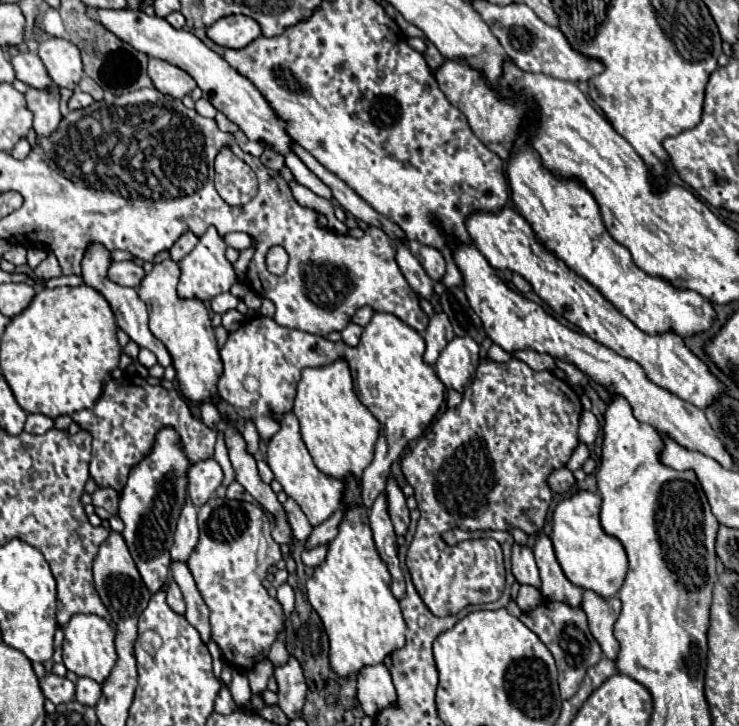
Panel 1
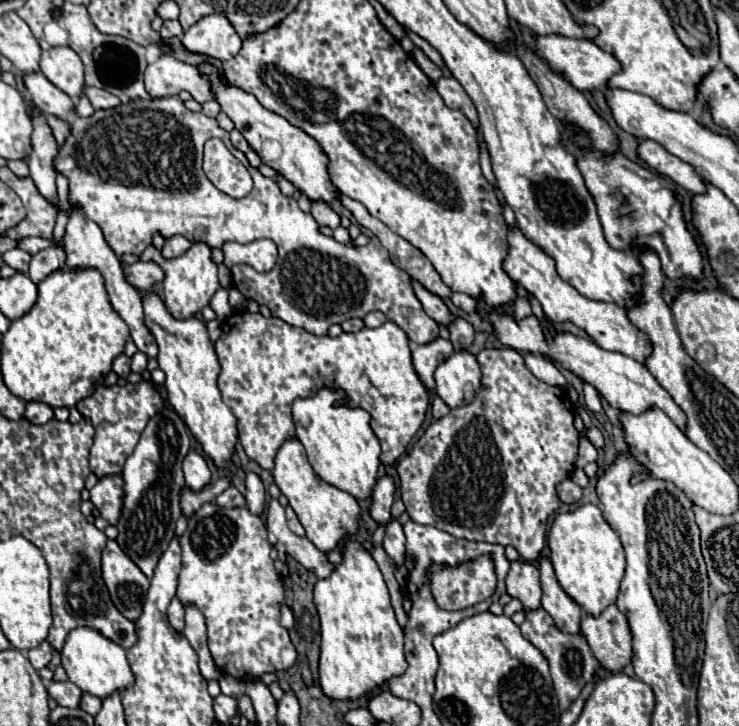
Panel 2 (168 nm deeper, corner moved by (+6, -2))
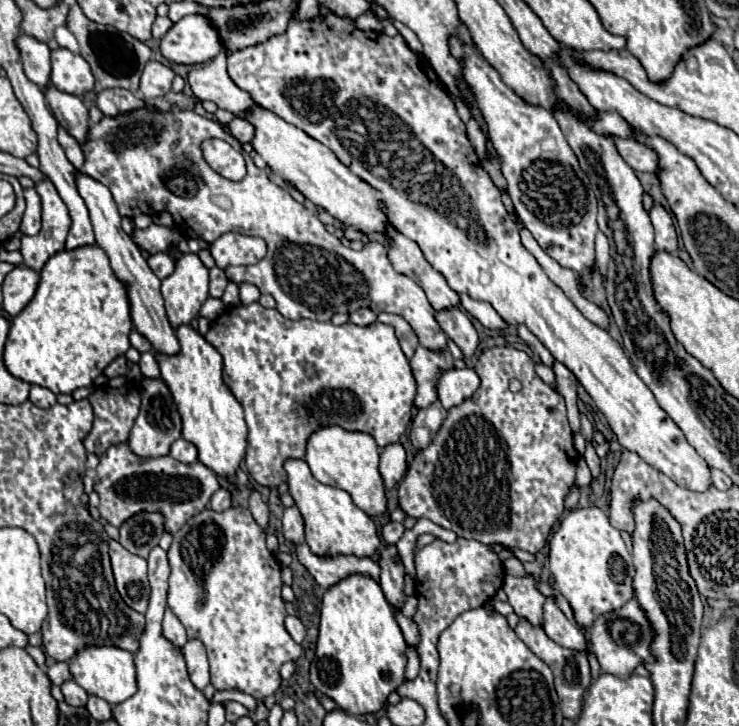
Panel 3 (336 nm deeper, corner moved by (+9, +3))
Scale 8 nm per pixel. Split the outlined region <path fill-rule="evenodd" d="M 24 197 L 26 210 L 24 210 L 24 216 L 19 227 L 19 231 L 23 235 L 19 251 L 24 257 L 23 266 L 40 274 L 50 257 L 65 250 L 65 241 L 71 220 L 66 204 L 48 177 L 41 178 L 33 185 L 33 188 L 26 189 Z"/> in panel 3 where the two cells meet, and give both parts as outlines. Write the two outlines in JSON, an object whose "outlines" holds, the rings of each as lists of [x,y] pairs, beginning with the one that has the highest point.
{"outlines":[[[[48,177],[33,185],[41,200],[41,228],[37,235],[23,235],[21,248],[23,266],[40,274],[50,257],[65,250],[71,224],[68,209]]],[[[34,188],[26,189],[24,197],[26,210],[24,210],[19,231],[26,236],[37,235],[41,228],[41,200]]]]}

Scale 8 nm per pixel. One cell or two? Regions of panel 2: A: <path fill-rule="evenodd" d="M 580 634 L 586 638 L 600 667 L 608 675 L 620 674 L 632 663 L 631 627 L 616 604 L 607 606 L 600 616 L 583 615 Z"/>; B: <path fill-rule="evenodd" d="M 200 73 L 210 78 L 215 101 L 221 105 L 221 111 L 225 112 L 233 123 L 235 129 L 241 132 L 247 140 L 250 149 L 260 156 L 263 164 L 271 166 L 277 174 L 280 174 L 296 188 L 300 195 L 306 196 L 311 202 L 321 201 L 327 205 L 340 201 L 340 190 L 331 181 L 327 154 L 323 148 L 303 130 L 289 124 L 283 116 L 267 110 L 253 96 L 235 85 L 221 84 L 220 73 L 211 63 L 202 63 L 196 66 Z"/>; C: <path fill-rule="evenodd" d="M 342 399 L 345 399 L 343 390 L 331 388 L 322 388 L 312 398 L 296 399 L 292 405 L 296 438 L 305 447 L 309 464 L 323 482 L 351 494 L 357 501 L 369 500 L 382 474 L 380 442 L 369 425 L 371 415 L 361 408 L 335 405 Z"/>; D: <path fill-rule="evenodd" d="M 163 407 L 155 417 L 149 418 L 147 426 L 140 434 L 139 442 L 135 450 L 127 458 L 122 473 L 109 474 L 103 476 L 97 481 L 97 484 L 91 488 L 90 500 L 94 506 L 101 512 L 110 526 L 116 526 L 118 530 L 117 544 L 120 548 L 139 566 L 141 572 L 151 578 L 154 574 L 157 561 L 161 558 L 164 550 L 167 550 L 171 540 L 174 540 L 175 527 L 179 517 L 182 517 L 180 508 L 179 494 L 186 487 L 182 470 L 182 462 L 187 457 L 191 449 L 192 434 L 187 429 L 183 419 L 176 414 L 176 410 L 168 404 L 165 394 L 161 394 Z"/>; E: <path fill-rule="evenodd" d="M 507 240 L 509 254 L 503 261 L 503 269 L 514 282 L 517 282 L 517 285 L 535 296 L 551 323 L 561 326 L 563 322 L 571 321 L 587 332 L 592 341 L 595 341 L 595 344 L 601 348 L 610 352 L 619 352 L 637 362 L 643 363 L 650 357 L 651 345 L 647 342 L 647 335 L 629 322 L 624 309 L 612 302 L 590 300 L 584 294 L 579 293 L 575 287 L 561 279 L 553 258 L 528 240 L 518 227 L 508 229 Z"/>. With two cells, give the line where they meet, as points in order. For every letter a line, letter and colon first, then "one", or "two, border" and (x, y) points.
A: one
B: one
C: one
D: two, border (122, 473), (123, 505), (115, 523), (116, 525)
E: one

